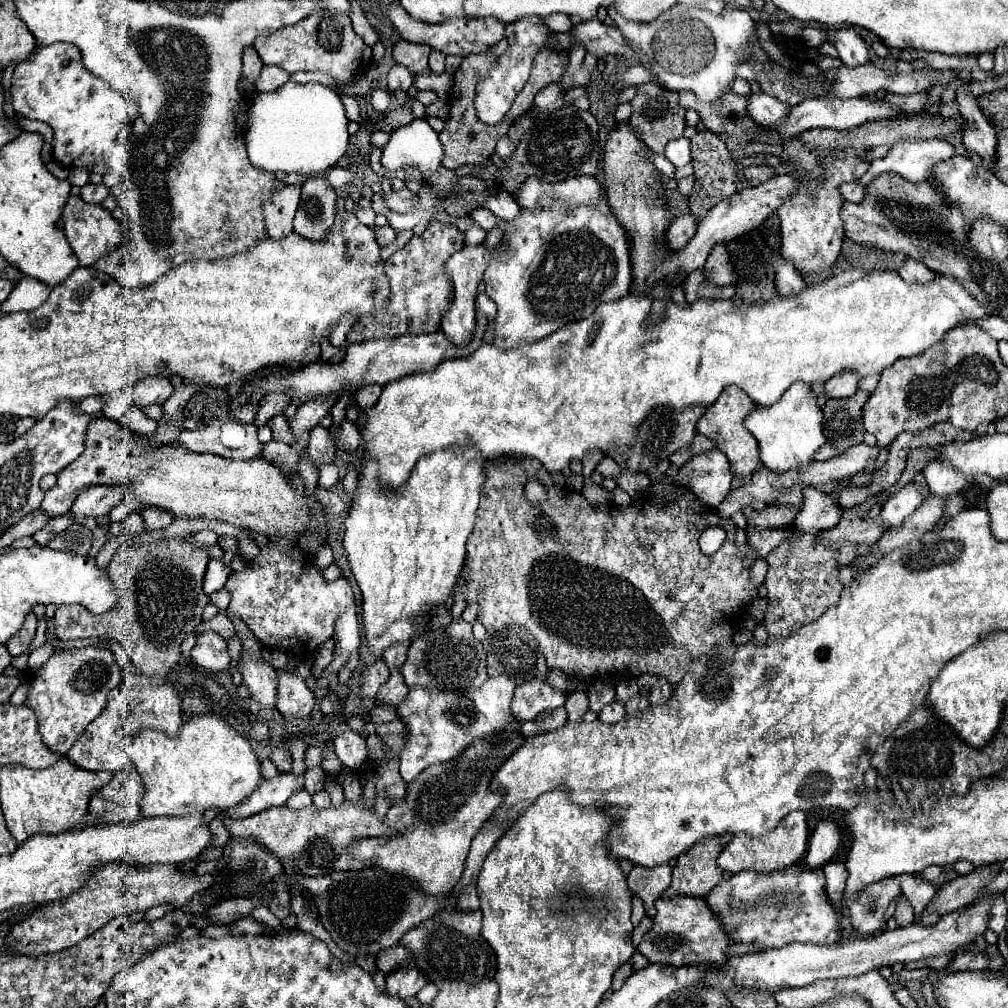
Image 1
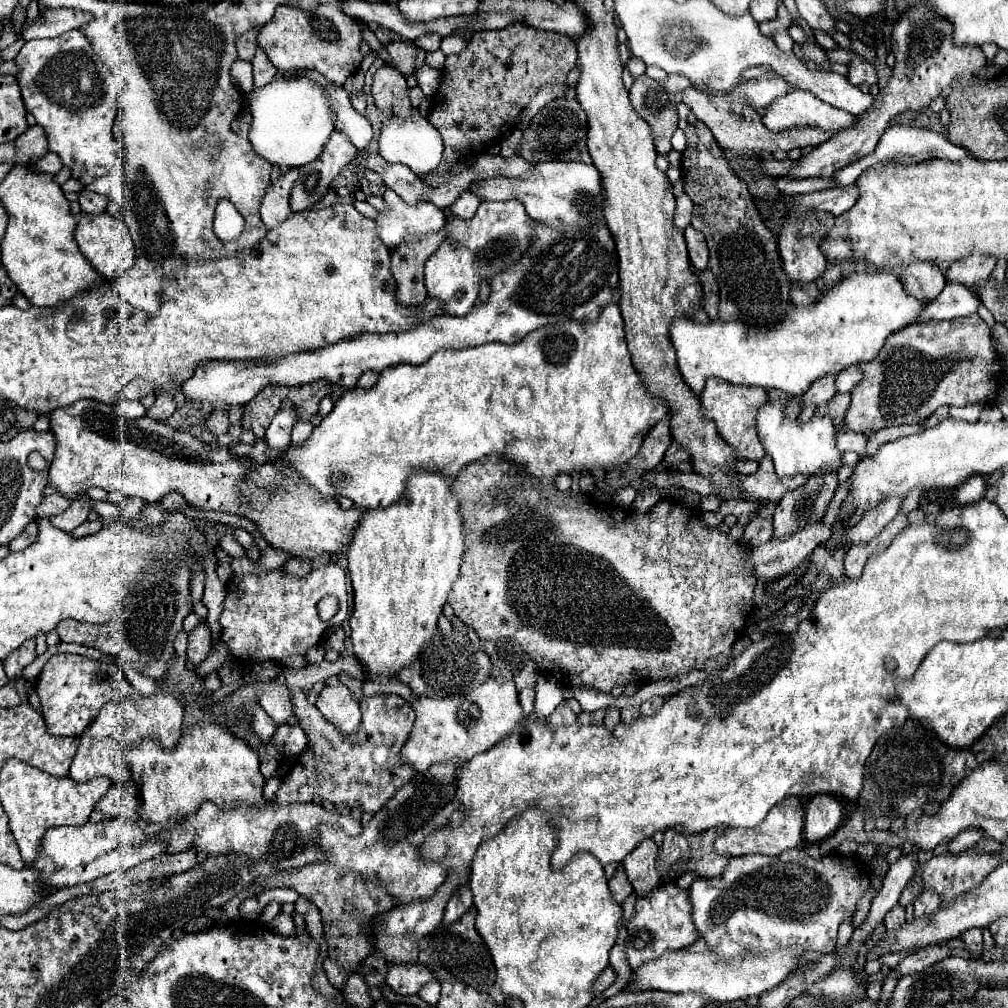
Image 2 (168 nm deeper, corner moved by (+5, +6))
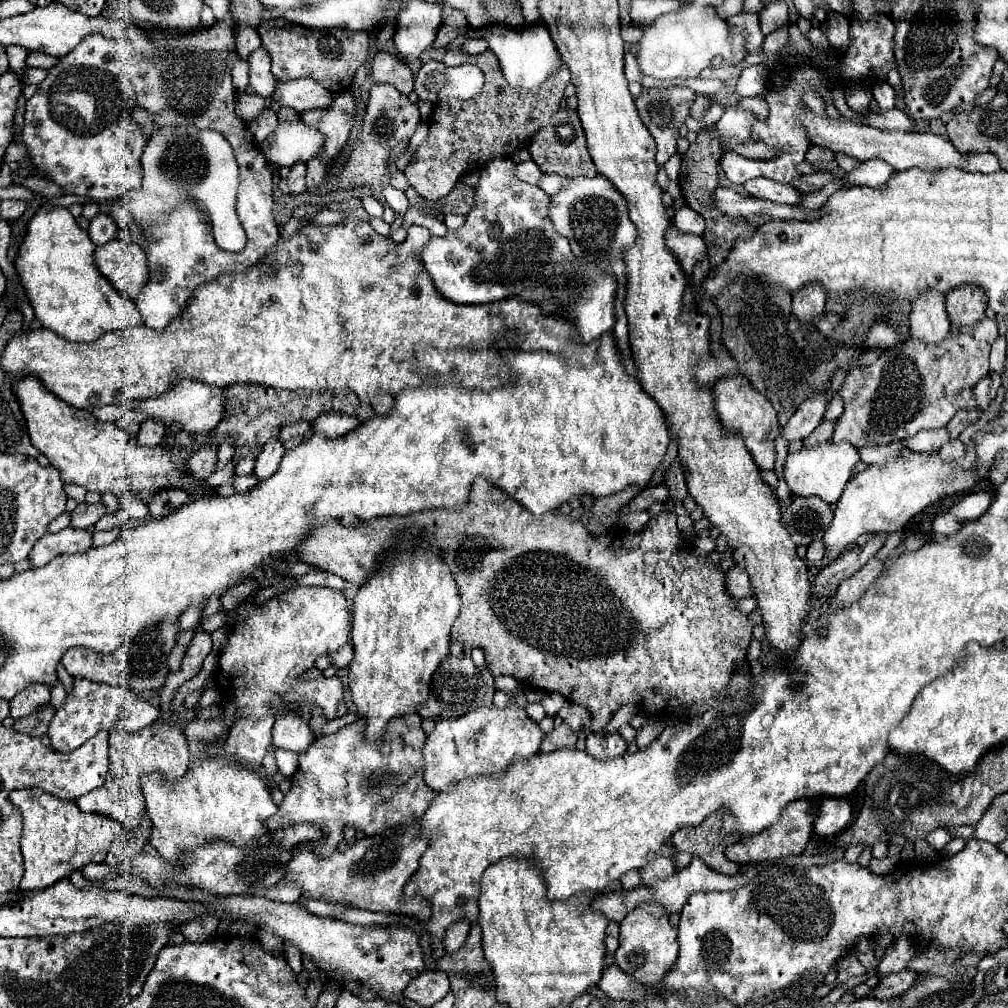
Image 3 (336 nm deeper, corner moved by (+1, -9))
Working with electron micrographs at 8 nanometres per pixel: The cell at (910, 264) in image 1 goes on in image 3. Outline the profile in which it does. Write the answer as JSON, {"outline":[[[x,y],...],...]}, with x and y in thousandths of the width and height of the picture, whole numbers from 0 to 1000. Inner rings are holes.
{"outline":[[[920,288],[904,304],[904,335],[930,341],[941,333],[943,321],[938,312],[938,294],[934,290]]]}

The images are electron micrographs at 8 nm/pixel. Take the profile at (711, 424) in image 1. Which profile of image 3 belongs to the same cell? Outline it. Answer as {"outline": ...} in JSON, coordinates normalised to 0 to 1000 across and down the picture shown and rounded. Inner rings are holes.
{"outline":[[[725,373],[723,377],[713,377],[707,383],[707,391],[709,391],[709,405],[713,409],[717,425],[727,427],[727,429],[735,429],[749,460],[755,466],[767,466],[769,435],[773,433],[775,423],[773,423],[771,409],[765,403],[765,399],[757,391],[753,391],[739,373]]]}

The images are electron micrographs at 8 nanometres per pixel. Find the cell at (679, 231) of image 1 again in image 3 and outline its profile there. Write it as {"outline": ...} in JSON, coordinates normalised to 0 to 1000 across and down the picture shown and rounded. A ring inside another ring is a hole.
{"outline":[[[676,204],[670,210],[668,222],[676,230],[686,230],[686,232],[691,232],[691,234],[695,234],[699,230],[699,218],[697,218],[697,214],[693,214],[691,210],[688,210],[684,204]]]}

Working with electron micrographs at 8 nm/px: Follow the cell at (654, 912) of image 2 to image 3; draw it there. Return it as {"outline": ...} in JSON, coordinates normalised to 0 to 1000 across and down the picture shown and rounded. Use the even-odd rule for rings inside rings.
{"outline":[[[650,899],[648,909],[632,909],[630,921],[618,919],[614,925],[614,940],[610,942],[610,956],[636,976],[648,976],[658,970],[658,966],[670,956],[674,946],[672,921],[664,917],[664,909],[658,899]]]}

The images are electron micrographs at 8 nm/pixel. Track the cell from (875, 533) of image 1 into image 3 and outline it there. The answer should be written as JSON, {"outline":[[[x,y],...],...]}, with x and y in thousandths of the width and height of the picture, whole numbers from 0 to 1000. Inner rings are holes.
{"outline":[[[727,562],[721,569],[719,569],[719,583],[721,587],[727,591],[727,593],[739,593],[739,591],[745,591],[747,585],[745,585],[745,577],[743,577],[743,571],[737,563],[733,562]]]}

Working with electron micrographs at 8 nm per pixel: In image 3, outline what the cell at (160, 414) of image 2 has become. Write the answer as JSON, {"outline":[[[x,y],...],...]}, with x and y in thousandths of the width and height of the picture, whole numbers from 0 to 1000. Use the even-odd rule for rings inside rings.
{"outline":[[[144,417],[140,421],[138,431],[136,431],[136,440],[140,440],[140,442],[156,442],[156,440],[160,440],[162,431],[164,431],[164,423],[160,419]]]}

